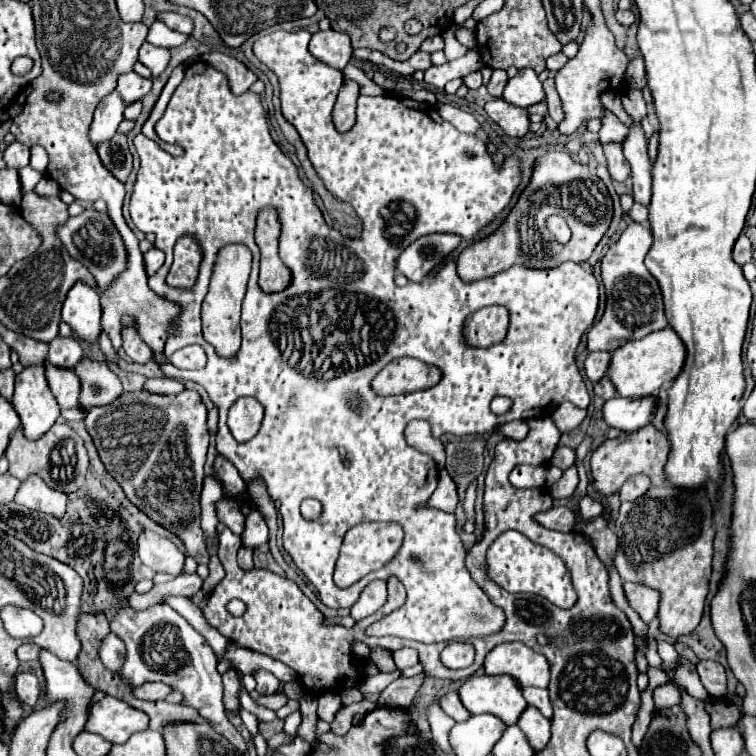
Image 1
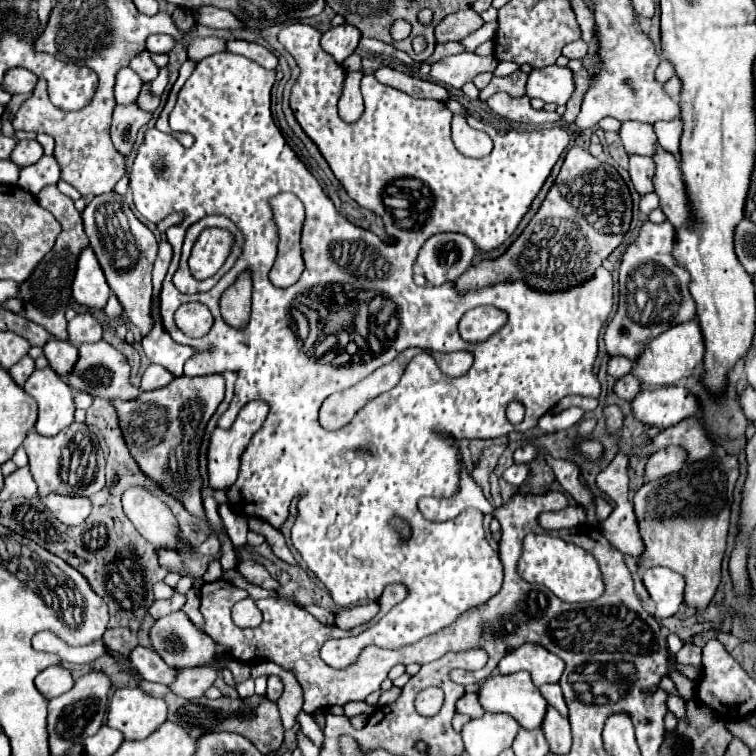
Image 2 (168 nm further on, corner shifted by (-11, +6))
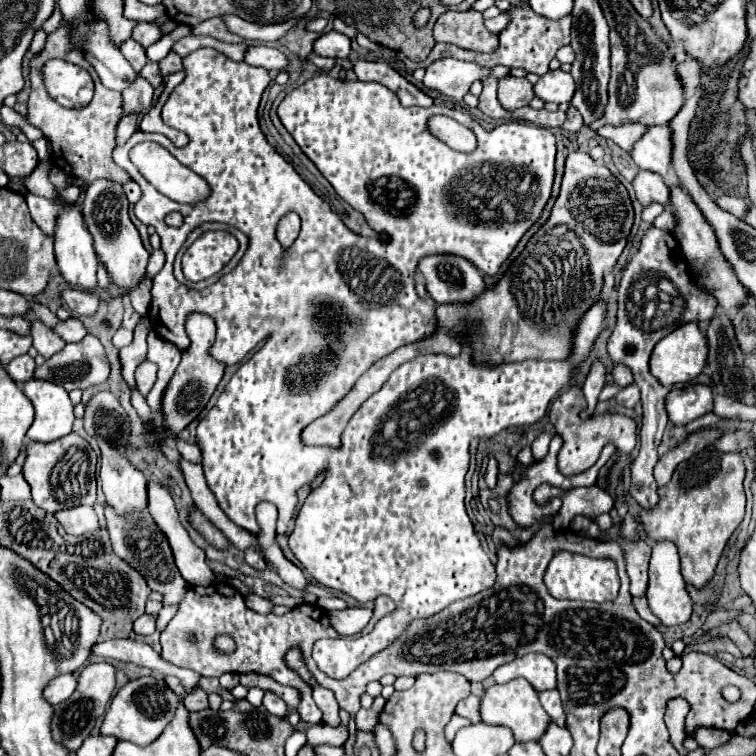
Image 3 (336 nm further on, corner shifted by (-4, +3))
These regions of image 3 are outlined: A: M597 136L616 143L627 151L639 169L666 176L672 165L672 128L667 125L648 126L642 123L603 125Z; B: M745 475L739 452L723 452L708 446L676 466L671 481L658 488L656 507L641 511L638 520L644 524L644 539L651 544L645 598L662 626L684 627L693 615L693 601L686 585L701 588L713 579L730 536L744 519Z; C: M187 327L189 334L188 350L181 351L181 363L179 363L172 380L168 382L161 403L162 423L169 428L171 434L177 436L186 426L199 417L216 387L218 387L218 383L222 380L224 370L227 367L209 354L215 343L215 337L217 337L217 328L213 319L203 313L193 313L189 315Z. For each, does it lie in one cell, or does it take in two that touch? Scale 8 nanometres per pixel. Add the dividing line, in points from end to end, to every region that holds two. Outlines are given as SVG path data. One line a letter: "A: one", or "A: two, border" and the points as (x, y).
A: two, border (649, 126), (634, 144), (630, 153)
B: two, border (650, 541), (658, 538), (669, 539), (675, 545), (680, 559), (681, 575), (686, 584)
C: one

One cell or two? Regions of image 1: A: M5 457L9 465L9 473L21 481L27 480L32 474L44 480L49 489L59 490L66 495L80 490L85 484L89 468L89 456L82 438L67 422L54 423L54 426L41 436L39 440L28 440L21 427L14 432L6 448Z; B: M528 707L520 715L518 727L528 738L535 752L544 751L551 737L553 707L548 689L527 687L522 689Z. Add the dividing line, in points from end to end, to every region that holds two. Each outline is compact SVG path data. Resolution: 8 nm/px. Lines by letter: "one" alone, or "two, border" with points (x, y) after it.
A: one
B: two, border (529, 705), (534, 705), (550, 719)

